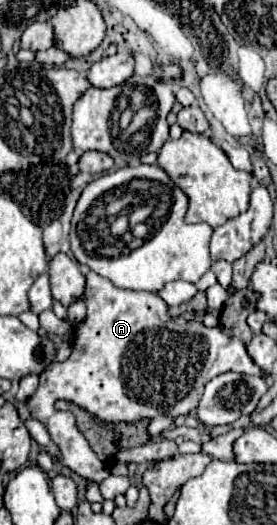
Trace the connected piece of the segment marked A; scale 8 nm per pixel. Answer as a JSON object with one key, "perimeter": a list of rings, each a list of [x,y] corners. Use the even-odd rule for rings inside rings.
{"perimeter":[[[89,271],[83,297],[87,303],[87,315],[83,323],[73,329],[73,349],[69,359],[63,363],[51,363],[41,373],[35,393],[25,401],[29,415],[39,419],[43,425],[53,417],[53,403],[69,397],[75,397],[75,405],[89,411],[103,423],[131,425],[159,415],[167,415],[171,419],[187,415],[197,407],[205,383],[213,377],[211,369],[215,359],[217,375],[233,369],[237,373],[261,377],[261,371],[257,371],[257,365],[249,359],[241,339],[223,333],[219,327],[209,329],[199,319],[173,319],[167,311],[167,303],[155,293],[119,289],[109,279]],[[81,361],[87,361],[87,365],[79,365]],[[115,363],[121,363],[123,395],[121,385],[115,391]]]}

